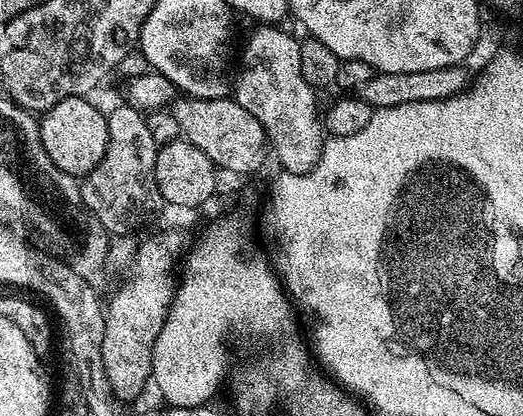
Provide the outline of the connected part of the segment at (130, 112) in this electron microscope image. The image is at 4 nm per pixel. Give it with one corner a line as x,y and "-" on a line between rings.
122,103
106,114
107,146
101,163
82,178
79,190
88,211
100,221
108,234
131,233
147,225
165,202
157,187
155,164
159,154
144,114
129,103

